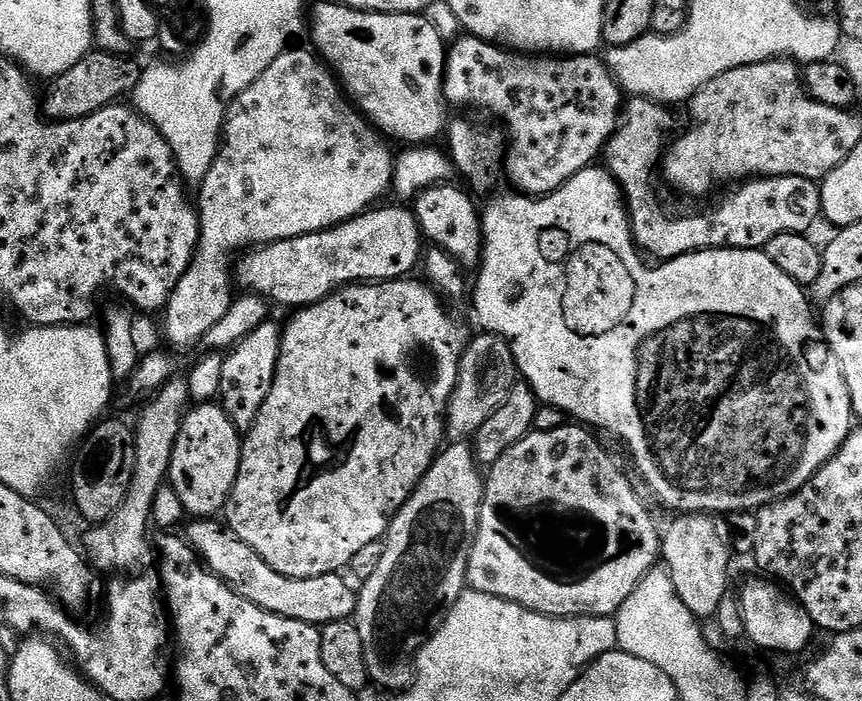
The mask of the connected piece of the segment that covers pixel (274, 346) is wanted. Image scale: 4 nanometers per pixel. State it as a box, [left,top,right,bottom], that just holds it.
[218,322,282,430]

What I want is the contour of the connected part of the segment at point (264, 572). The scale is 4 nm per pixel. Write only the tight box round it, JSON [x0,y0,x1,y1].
[186,518,357,626]

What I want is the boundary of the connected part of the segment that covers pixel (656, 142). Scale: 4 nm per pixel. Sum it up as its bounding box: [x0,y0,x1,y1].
[602,96,821,262]

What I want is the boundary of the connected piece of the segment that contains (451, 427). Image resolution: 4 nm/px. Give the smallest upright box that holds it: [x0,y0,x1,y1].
[445,333,518,442]

